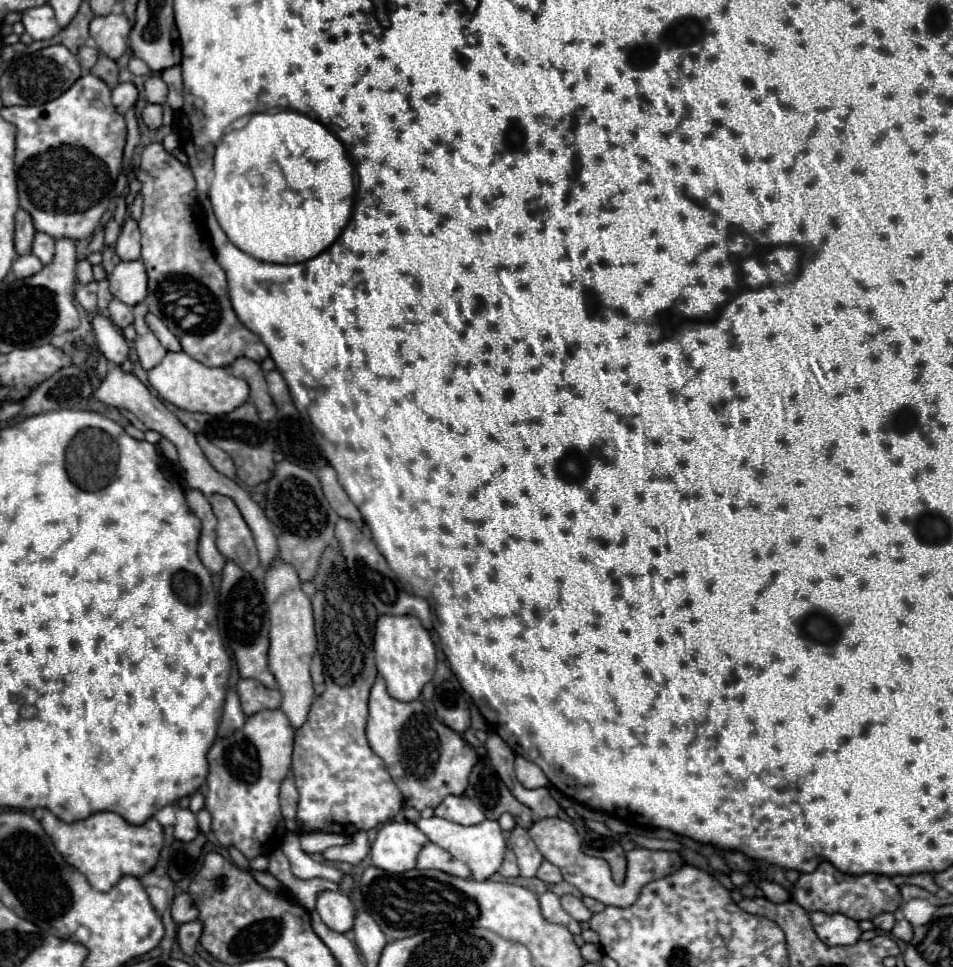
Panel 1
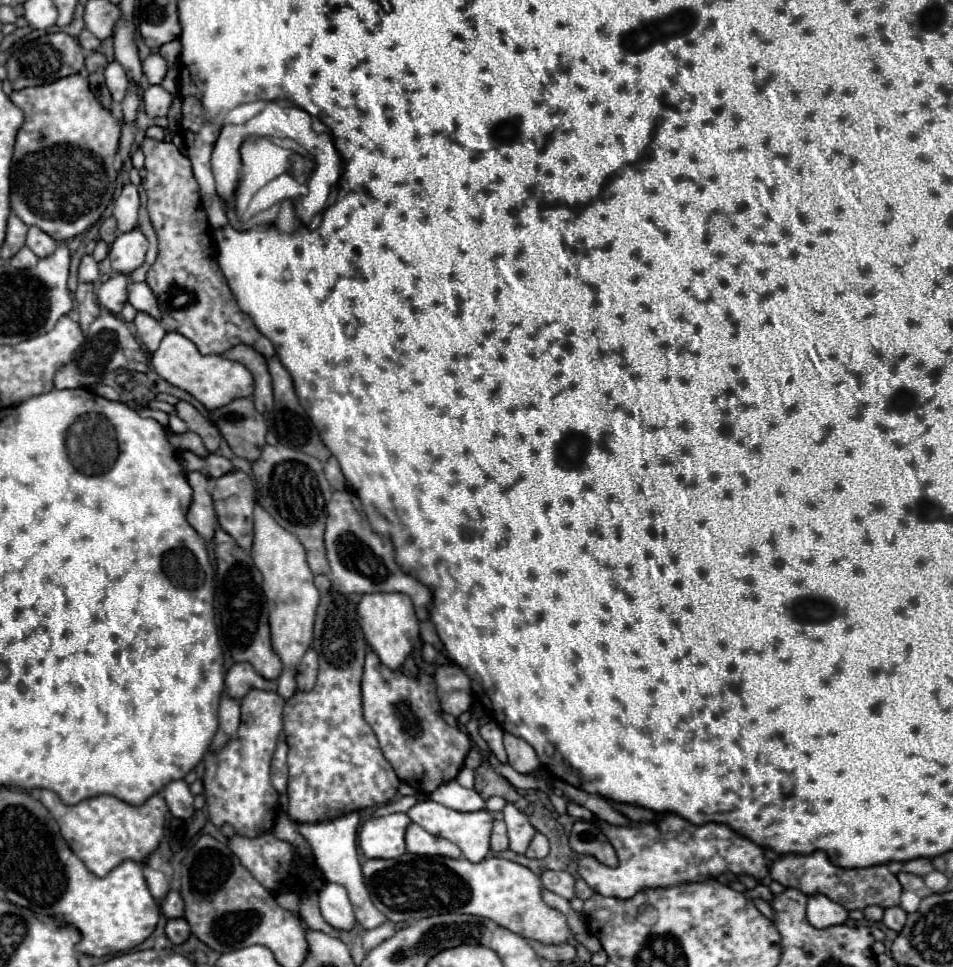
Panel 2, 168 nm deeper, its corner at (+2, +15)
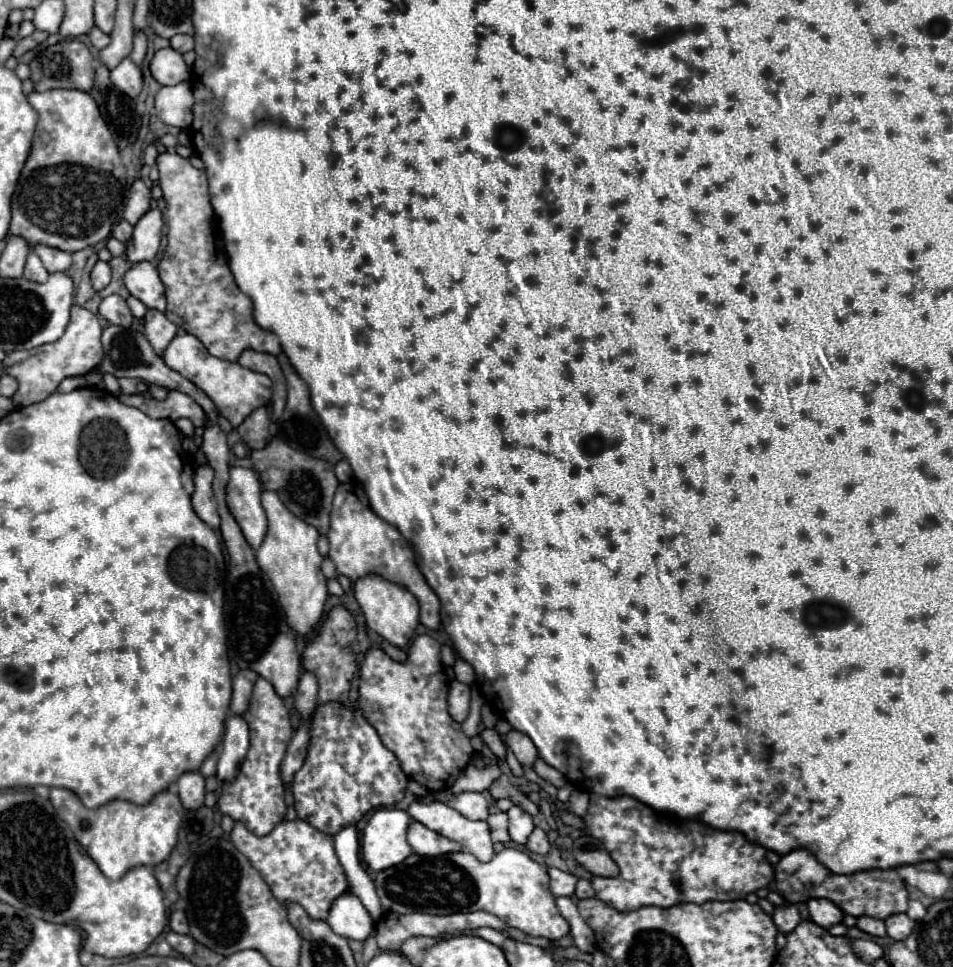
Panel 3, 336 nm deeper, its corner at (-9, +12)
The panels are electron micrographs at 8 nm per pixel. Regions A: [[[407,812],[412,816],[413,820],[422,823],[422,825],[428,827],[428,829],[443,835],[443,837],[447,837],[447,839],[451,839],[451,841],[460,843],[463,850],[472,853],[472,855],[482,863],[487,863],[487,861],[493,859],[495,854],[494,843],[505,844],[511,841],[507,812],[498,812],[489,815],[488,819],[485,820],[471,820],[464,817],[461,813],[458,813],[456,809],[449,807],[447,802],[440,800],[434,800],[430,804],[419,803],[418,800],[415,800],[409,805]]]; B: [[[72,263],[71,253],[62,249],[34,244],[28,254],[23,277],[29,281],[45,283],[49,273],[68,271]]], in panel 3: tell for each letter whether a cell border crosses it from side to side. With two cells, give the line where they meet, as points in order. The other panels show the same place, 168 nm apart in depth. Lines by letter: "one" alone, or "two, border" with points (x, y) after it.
A: two, border (484, 820), (489, 826), (491, 839), (494, 842)
B: two, border (32, 248), (40, 260), (49, 272)

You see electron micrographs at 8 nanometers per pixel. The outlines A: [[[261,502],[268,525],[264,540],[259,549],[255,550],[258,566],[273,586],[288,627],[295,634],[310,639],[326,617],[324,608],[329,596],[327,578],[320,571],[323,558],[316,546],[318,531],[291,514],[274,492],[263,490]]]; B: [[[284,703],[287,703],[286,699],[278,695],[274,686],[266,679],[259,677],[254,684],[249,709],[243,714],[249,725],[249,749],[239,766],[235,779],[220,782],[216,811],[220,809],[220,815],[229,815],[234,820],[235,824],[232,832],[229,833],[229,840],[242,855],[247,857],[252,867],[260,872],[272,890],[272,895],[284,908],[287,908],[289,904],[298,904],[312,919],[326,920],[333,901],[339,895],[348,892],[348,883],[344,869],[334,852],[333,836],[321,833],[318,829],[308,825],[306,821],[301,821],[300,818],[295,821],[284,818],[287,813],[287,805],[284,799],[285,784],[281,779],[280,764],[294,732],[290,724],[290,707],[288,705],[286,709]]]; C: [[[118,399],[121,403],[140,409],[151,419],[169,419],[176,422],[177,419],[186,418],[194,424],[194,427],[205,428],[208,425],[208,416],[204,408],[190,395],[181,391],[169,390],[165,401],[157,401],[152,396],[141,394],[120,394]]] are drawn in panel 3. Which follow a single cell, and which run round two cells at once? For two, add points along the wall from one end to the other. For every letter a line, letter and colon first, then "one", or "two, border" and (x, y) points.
A: one
B: two, border (284, 820), (281, 820), (267, 834), (262, 835), (256, 834), (242, 822), (235, 822)
C: one

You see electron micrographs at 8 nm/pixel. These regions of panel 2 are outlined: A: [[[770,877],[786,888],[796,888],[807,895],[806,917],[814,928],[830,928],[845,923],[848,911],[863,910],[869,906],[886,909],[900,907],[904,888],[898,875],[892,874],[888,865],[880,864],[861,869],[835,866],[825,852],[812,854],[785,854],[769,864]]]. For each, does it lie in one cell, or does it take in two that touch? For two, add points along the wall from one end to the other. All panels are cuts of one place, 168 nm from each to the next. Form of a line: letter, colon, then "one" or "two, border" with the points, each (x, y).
A: two, border (807, 897), (811, 894), (822, 893), (848, 910)

